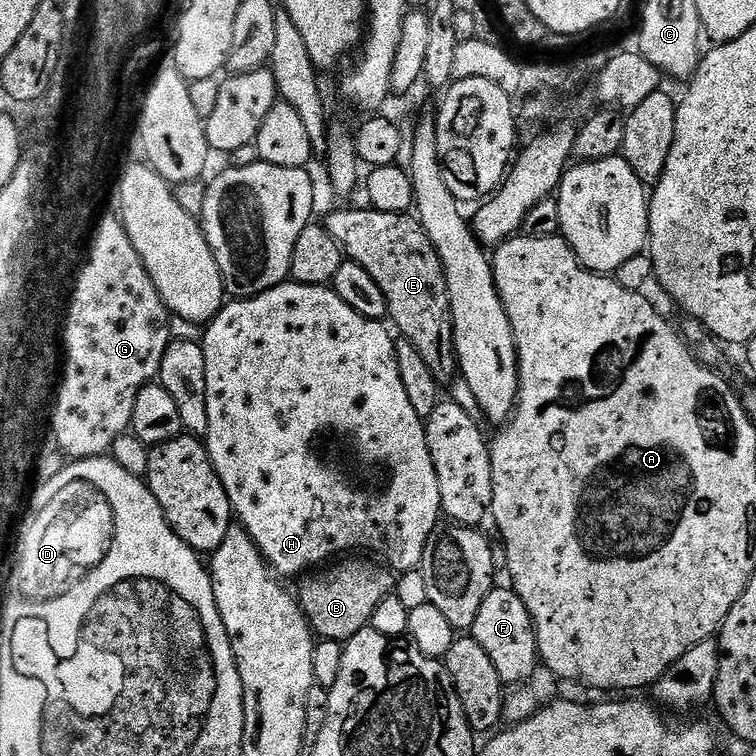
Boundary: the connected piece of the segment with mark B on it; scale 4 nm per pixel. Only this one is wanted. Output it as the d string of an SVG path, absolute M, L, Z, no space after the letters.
M348 560L345 564L335 564L328 566L333 568L313 571L299 581L298 603L308 625L320 640L346 642L371 625L374 610L378 610L378 602L382 602L382 598L393 591L394 576L391 571L383 567L375 568L364 560Z

